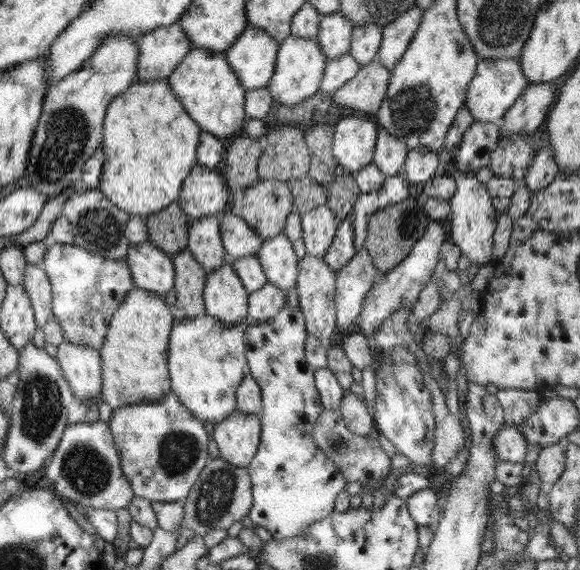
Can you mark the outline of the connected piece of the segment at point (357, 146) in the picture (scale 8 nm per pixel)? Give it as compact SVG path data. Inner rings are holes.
M355 116L339 120L334 127L332 141L332 152L339 167L356 175L360 169L371 163L378 128L375 122Z

